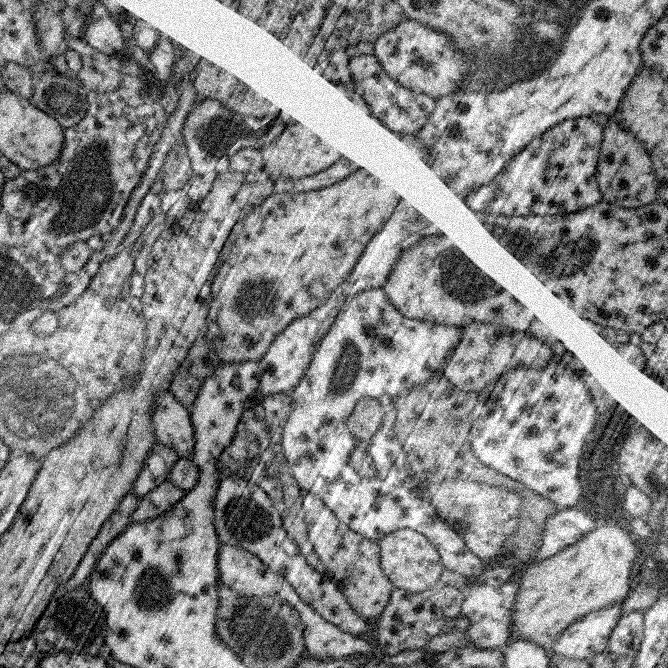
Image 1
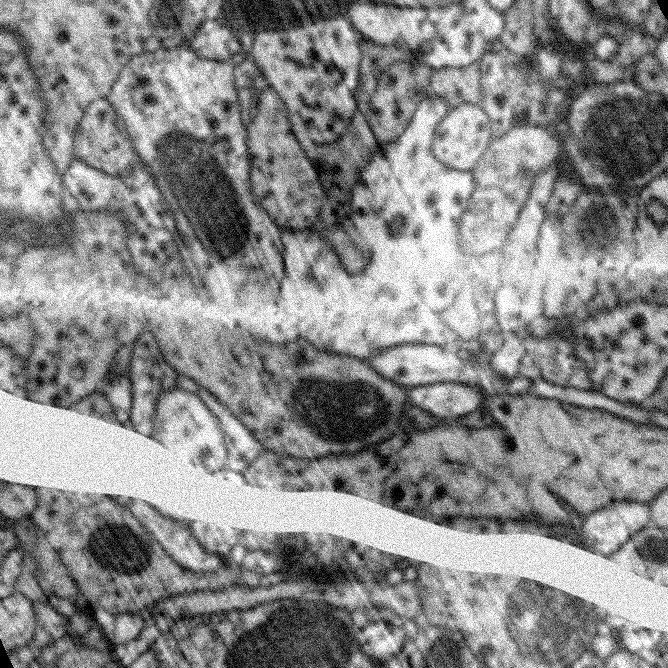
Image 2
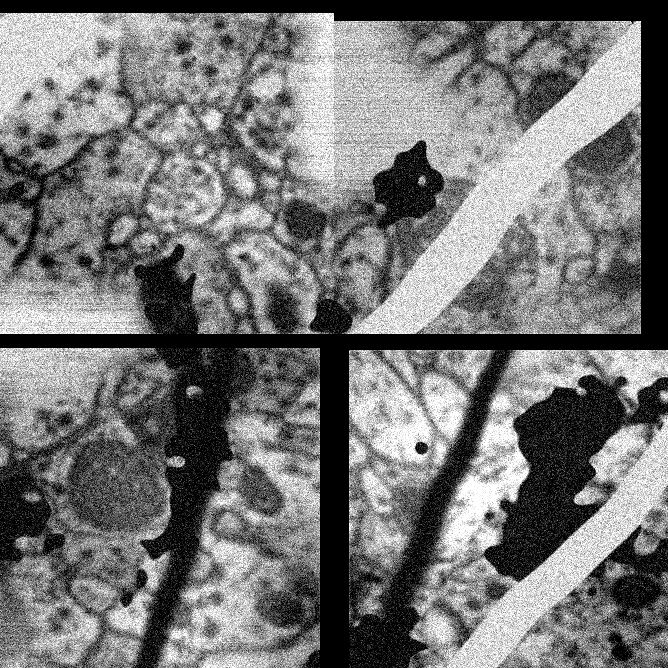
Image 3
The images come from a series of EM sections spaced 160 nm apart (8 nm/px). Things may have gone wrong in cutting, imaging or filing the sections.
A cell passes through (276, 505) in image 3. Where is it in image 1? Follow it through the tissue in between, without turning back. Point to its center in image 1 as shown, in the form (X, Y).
(245, 516)

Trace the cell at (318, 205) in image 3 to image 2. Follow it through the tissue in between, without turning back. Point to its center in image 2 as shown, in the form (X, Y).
(307, 650)

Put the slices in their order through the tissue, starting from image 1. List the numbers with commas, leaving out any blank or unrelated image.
1, 2, 3

